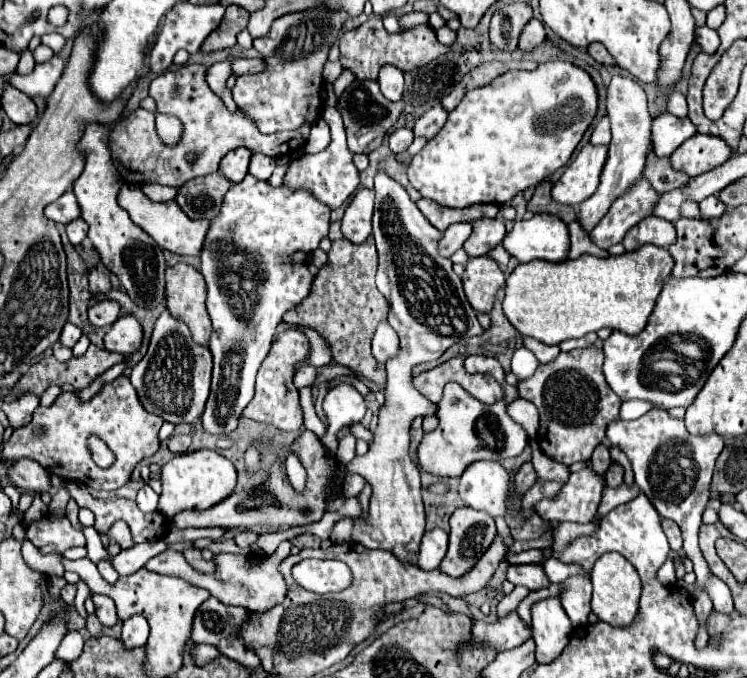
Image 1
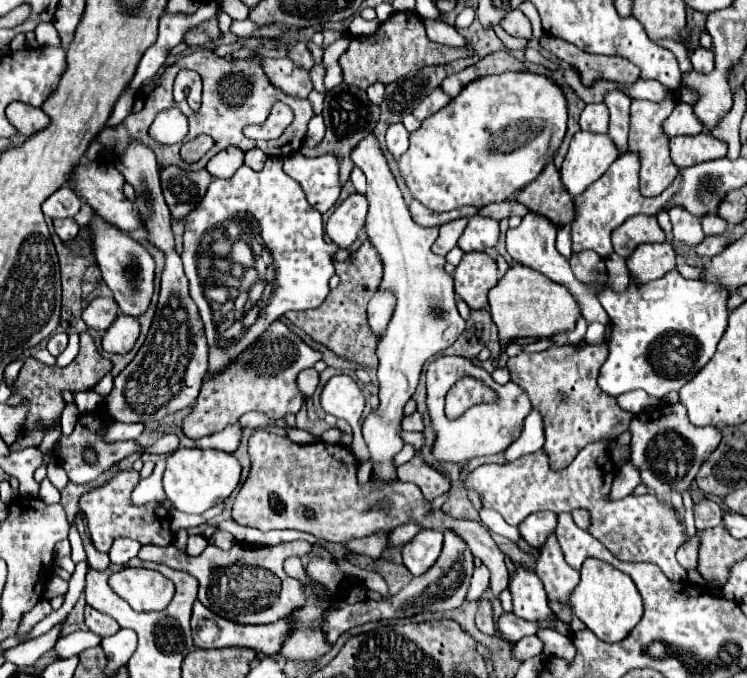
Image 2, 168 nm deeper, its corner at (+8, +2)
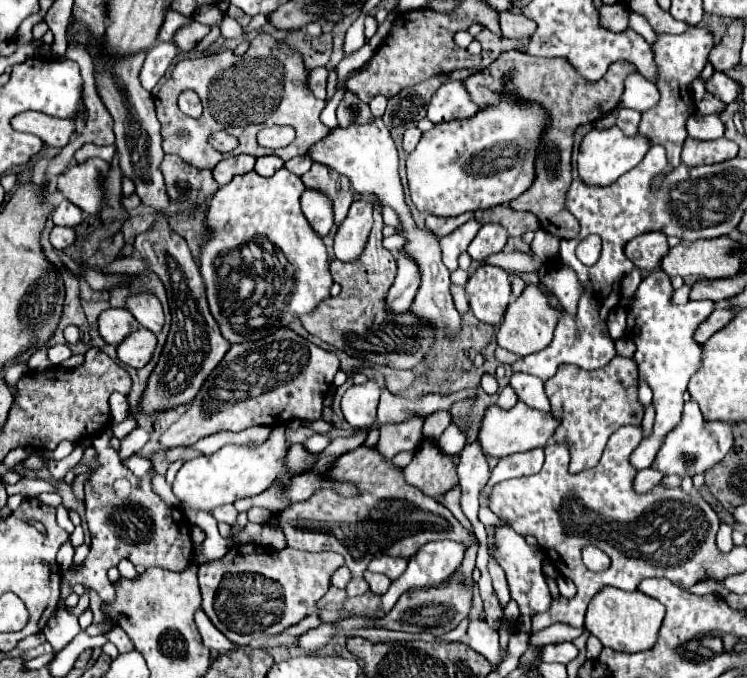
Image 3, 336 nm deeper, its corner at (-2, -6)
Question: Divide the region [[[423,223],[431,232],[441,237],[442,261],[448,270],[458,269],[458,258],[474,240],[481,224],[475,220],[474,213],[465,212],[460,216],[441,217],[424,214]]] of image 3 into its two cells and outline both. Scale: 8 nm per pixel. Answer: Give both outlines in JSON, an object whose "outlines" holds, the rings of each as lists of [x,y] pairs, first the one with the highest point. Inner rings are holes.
{"outlines":[[[[465,212],[460,216],[441,217],[434,214],[424,214],[423,223],[431,232],[436,233],[438,237],[443,237],[451,234],[456,228],[462,227],[470,219],[475,219],[474,213]]],[[[470,219],[462,227],[456,228],[454,232],[441,237],[442,261],[448,270],[458,269],[458,258],[474,240],[481,224],[475,219]]]]}

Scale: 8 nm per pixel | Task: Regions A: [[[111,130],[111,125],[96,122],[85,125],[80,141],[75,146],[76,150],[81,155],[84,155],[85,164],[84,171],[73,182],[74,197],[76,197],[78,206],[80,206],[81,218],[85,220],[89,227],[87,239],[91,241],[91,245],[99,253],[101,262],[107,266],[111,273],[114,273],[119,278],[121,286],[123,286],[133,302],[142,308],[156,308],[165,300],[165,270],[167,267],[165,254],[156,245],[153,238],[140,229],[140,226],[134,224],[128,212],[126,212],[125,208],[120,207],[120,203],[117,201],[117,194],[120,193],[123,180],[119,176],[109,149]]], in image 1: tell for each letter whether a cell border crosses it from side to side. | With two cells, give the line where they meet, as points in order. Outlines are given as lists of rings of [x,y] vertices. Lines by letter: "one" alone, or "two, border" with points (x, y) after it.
A: one

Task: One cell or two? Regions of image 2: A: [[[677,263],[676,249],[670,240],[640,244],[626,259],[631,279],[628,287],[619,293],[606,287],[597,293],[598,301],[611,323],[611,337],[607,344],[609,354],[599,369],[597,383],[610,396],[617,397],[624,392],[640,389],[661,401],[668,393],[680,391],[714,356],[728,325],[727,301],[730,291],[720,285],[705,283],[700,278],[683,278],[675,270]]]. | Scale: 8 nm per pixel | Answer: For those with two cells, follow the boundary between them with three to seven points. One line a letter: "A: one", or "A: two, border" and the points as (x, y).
A: two, border (674, 269), (671, 269), (662, 277), (643, 283), (638, 282), (634, 278), (631, 279)

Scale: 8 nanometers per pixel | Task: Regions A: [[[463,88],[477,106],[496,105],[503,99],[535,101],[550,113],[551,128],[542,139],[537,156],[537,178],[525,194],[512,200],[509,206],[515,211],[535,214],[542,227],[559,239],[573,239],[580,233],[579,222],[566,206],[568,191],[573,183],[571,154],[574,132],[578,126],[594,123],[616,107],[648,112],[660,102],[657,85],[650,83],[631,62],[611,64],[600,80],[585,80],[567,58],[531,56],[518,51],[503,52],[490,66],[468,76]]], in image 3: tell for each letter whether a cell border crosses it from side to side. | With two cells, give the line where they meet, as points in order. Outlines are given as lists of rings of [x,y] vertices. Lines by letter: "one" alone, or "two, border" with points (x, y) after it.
A: two, border (637, 73), (633, 72), (624, 81), (624, 88), (618, 106)

